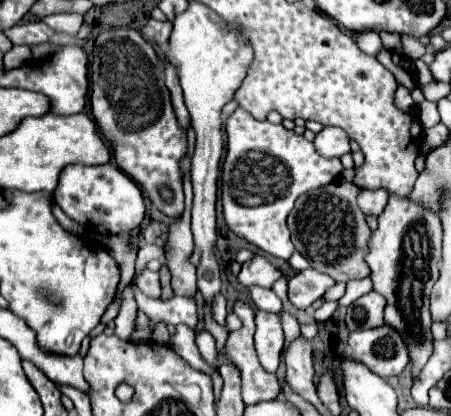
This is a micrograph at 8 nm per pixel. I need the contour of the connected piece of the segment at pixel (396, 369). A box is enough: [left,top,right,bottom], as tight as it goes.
[348,323,410,377]

